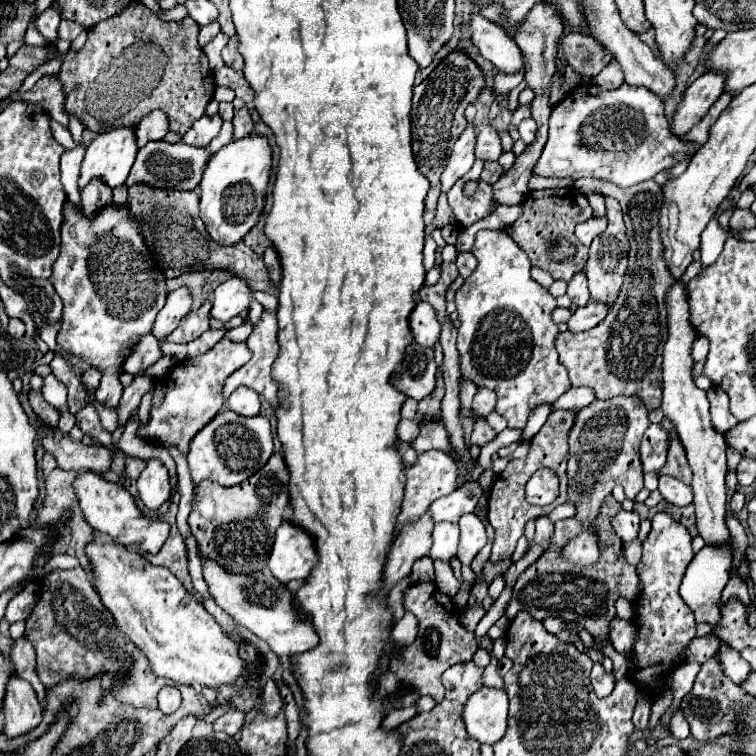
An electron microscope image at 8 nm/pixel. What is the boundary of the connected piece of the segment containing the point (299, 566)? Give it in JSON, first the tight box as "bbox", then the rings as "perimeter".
{"bbox":[270,520,318,584],"perimeter":[[[284,520],[276,530],[276,540],[270,552],[270,572],[284,584],[302,580],[316,564],[318,554],[314,540],[302,528]]]}

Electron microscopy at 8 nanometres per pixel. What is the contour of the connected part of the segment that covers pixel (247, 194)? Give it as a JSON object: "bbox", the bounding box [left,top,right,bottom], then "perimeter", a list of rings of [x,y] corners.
{"bbox":[200,134,272,246],"perimeter":[[[256,134],[230,142],[208,160],[200,182],[200,216],[212,240],[216,240],[220,246],[238,244],[244,238],[244,234],[258,222],[264,208],[264,194],[270,180],[270,168],[272,148],[264,136]]]}

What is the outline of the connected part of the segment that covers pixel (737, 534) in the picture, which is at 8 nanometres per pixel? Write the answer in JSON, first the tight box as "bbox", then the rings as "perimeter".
{"bbox":[725,515,748,568],"perimeter":[[[727,515],[725,521],[734,542],[732,566],[736,568],[745,555],[748,547],[748,539],[743,526],[734,515]]]}

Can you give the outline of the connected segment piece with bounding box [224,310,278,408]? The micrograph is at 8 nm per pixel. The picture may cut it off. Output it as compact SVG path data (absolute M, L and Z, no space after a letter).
M264 310L260 320L254 324L252 334L248 336L248 348L252 350L252 360L244 364L240 370L236 370L228 380L224 388L224 396L228 398L232 390L238 386L248 386L256 390L262 398L270 400L276 408L276 382L270 378L272 362L278 356L278 342L276 342L276 314Z

